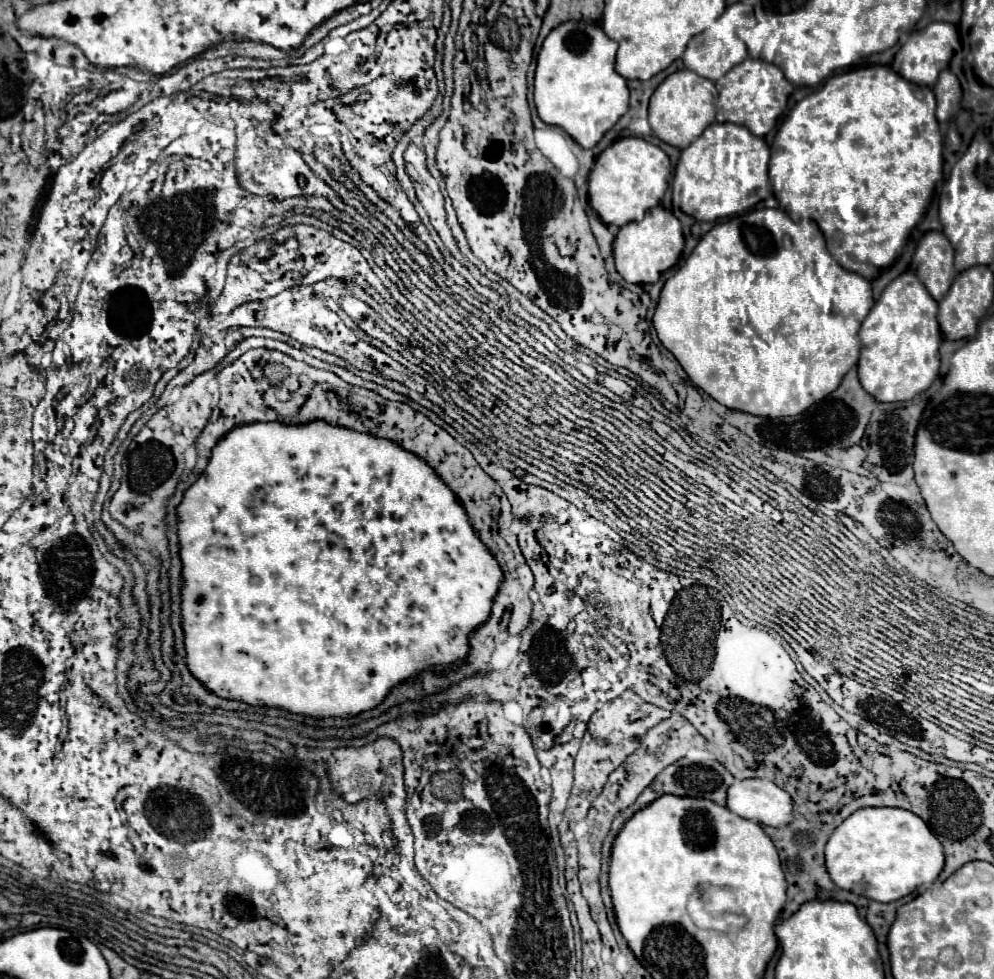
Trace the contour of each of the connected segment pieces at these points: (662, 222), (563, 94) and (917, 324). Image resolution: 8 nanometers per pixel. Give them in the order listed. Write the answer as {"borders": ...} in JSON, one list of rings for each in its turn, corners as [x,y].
{"borders":[[[[657,205],[655,209],[647,211],[641,221],[627,223],[625,227],[619,229],[615,243],[613,243],[617,271],[627,283],[653,285],[661,277],[663,271],[677,264],[683,251],[683,245],[685,245],[685,239],[683,239],[679,219],[671,211]]],[[[565,21],[555,27],[537,55],[535,107],[541,121],[563,127],[581,147],[595,147],[601,137],[627,113],[627,81],[615,71],[617,43],[597,23]]],[[[905,271],[885,287],[859,329],[863,347],[857,373],[861,387],[869,395],[881,403],[909,401],[931,387],[939,373],[941,331],[935,319],[937,313],[939,301],[927,293],[915,273]]]]}

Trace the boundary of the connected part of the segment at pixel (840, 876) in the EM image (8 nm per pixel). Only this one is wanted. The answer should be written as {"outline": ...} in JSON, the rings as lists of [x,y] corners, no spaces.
{"outline":[[[895,807],[855,811],[833,831],[825,847],[825,867],[835,885],[879,903],[897,901],[913,893],[919,885],[933,883],[943,865],[943,847],[923,819]]]}

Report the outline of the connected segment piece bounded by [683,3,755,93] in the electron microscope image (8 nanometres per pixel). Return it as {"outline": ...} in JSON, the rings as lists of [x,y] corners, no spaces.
{"outline":[[[743,3],[729,5],[727,11],[707,31],[703,31],[701,35],[697,35],[689,41],[687,51],[683,55],[685,69],[689,69],[705,79],[711,79],[719,93],[721,79],[725,79],[729,75],[729,69],[735,69],[735,65],[747,57],[747,47],[737,37],[737,29],[739,27],[753,27],[753,25],[755,25],[755,15],[753,15],[751,5],[743,5]]]}

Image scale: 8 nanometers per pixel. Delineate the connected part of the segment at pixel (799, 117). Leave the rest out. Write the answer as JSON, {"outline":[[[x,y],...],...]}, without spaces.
{"outline":[[[873,65],[873,67],[861,67],[861,69],[853,69],[847,73],[839,73],[835,77],[831,77],[819,91],[807,95],[803,101],[799,101],[793,111],[789,113],[789,117],[785,119],[785,123],[779,127],[775,141],[771,145],[771,159],[769,159],[769,181],[773,185],[773,193],[775,199],[779,201],[779,205],[785,209],[785,213],[791,219],[813,219],[817,221],[819,229],[823,231],[825,239],[827,239],[827,249],[829,253],[839,261],[841,267],[845,267],[847,271],[859,273],[867,279],[875,279],[879,275],[879,269],[885,269],[889,265],[895,263],[895,259],[899,257],[905,239],[909,237],[911,229],[917,225],[917,221],[923,217],[935,183],[941,179],[941,171],[943,171],[943,137],[939,130],[939,123],[935,119],[935,95],[929,87],[923,85],[915,85],[911,81],[905,81],[899,73],[895,73],[891,67],[887,65]]]}

